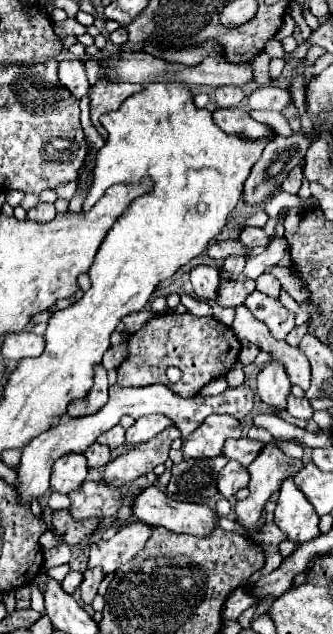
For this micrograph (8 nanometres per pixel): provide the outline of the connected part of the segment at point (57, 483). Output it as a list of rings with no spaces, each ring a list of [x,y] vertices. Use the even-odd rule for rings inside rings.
[[[63,455],[53,463],[51,471],[51,491],[69,495],[79,489],[87,475],[87,461],[83,455]]]

